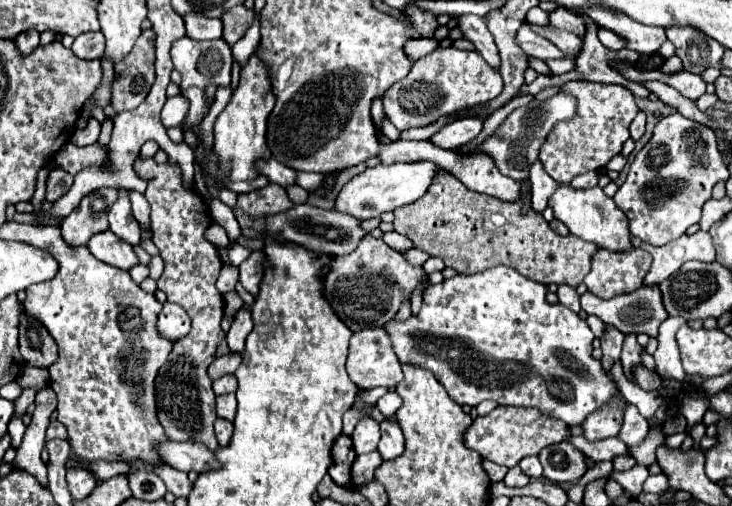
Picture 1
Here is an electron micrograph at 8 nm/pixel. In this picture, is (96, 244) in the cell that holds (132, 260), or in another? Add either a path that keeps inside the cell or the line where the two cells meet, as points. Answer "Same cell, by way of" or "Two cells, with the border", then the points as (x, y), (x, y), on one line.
Same cell, by way of (113, 250)

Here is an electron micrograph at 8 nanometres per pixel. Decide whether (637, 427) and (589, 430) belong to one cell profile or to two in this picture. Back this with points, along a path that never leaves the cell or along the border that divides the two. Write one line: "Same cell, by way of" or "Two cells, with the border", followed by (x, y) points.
Two cells, with the border (618, 436), (619, 431), (622, 429), (623, 426), (624, 414), (627, 408), (627, 404)

